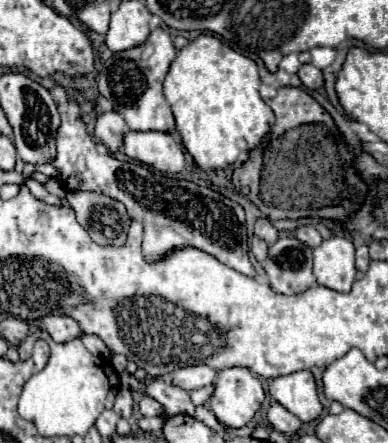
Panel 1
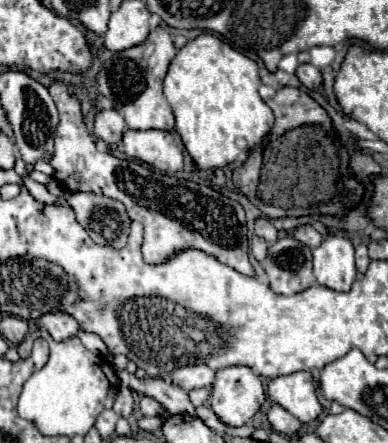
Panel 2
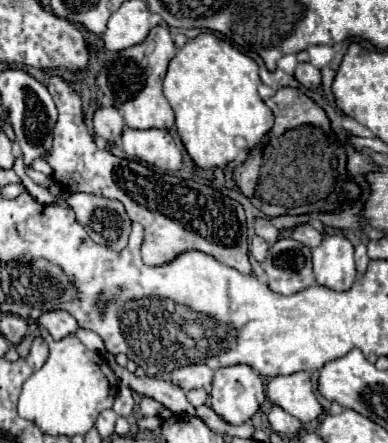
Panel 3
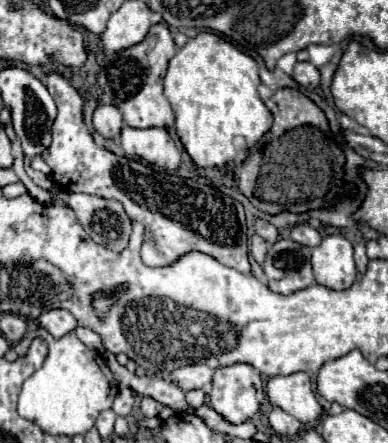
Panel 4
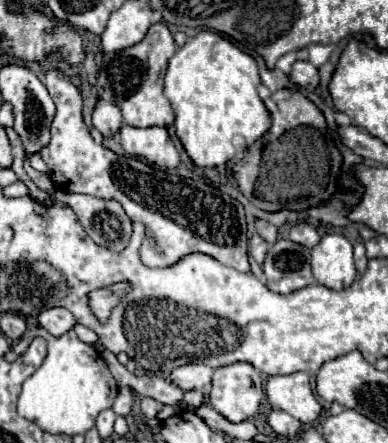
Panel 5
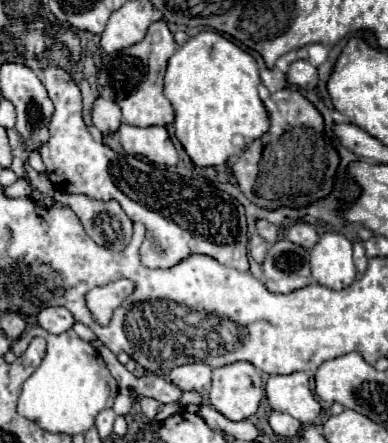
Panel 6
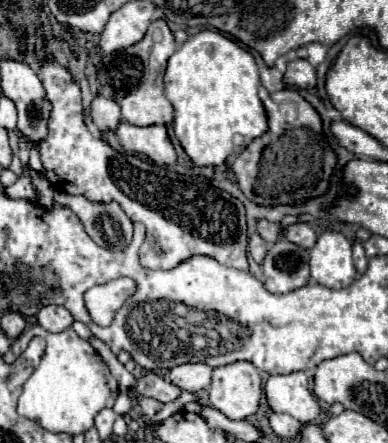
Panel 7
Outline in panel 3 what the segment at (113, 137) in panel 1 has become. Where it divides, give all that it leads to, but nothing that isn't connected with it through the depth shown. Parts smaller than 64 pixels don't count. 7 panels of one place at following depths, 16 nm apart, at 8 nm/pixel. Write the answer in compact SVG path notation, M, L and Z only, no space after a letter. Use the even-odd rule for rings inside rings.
M100 108L94 114L94 132L106 142L116 144L120 140L120 132L124 132L124 118L116 108Z

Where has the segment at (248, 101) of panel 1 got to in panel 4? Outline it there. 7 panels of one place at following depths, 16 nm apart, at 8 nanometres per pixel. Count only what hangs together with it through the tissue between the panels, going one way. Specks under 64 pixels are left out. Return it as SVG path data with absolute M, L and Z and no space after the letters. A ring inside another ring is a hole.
M200 32L176 52L176 56L168 64L168 72L164 78L164 96L168 98L176 114L176 132L196 166L226 166L230 160L236 158L240 150L252 148L272 128L272 112L260 100L258 86L258 64L250 56L234 48L230 42L218 38L214 32Z

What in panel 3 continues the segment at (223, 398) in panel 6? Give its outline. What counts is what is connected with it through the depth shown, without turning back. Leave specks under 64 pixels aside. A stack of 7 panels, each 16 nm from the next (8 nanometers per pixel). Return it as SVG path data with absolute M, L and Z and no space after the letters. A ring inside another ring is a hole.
M228 366L216 370L210 406L228 424L248 422L264 402L264 386L250 366Z

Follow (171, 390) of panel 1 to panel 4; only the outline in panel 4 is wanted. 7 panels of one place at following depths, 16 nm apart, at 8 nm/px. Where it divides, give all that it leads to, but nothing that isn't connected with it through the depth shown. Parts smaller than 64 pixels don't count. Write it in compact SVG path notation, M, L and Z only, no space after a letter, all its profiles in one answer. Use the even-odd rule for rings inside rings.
M106 352L104 358L106 358L108 366L112 368L120 386L128 386L134 392L138 392L140 396L150 396L150 398L158 400L160 404L172 408L174 412L194 412L194 408L186 402L184 390L178 388L176 384L172 384L172 382L168 382L160 376L142 376L142 378L138 378L136 374L128 372L124 366L120 366L116 362L116 356L110 354L110 352Z

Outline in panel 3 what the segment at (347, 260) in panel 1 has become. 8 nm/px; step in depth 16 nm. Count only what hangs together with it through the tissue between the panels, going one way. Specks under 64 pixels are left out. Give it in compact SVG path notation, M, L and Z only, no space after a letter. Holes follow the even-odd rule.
M326 236L322 240L322 244L318 248L312 250L312 262L314 262L314 276L316 276L316 282L326 286L326 288L332 288L332 290L348 290L356 278L356 268L354 268L354 246L348 238L344 236Z

